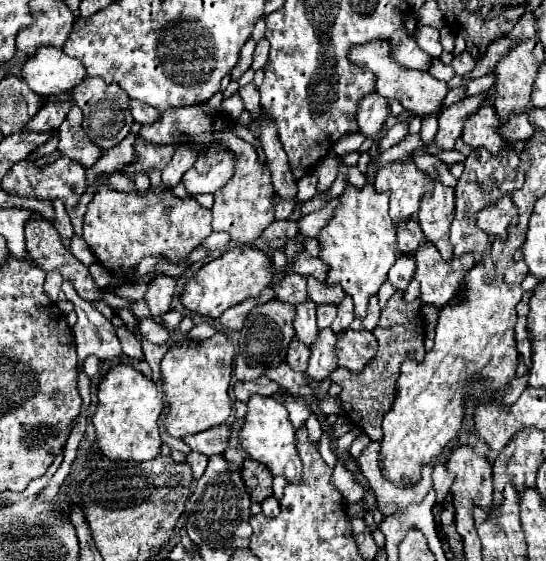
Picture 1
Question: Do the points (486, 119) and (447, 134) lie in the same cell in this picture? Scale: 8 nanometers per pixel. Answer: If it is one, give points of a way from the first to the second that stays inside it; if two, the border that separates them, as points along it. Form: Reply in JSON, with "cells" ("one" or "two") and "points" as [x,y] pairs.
{"cells":"two","points":[[461,138],[465,118],[476,112],[477,108],[480,108],[480,105],[487,98],[490,98]]}

